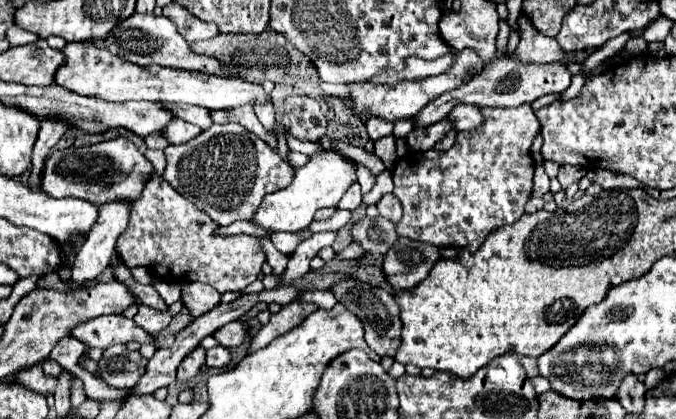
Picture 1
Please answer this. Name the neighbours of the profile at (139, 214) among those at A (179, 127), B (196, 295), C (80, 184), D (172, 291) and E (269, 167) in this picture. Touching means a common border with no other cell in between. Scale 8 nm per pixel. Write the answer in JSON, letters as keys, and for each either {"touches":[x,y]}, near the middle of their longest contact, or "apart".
{"A":"apart","B":{"touches":[203,283]},"C":{"touches":[143,188]},"D":{"touches":[169,281]},"E":{"touches":[190,201]}}

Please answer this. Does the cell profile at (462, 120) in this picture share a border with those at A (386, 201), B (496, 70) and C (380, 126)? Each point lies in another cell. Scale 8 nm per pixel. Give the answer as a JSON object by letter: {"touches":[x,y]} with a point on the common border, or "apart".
{"A":"apart","B":{"touches":[461,104]},"C":"apart"}

